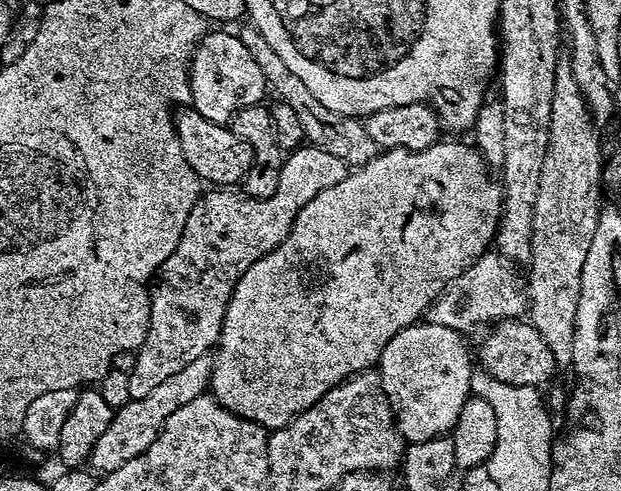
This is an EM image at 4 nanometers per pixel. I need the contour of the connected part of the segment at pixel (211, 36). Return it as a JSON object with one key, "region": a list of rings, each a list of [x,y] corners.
{"region":[[[209,31],[200,39],[190,61],[190,83],[191,107],[204,118],[219,124],[228,124],[238,110],[261,103],[265,99],[264,92],[269,91],[268,80],[262,74],[262,66],[256,61],[256,55],[235,31]]]}

